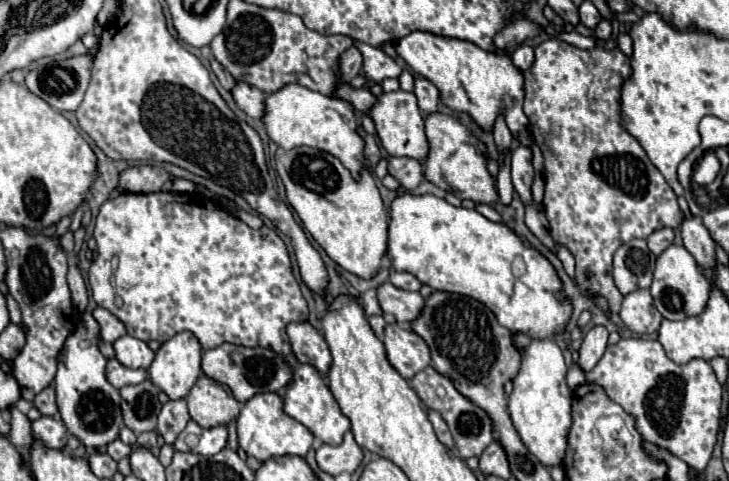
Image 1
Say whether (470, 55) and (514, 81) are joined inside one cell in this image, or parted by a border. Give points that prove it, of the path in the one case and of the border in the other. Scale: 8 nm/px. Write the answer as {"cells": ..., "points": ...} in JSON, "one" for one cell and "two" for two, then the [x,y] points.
{"cells":"one","points":[[494,63]]}

